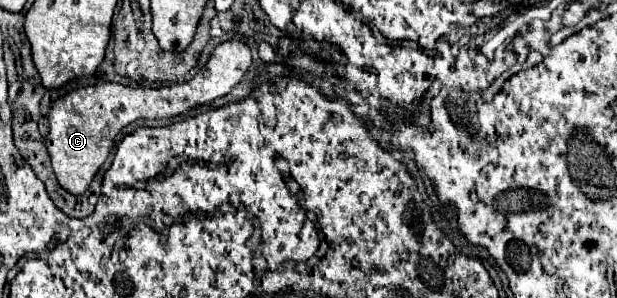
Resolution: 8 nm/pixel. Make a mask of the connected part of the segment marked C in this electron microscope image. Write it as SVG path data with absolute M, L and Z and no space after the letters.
M229 39L219 43L211 51L207 65L201 67L193 79L177 85L133 89L121 83L97 81L89 87L71 89L67 95L51 103L47 115L49 133L45 137L45 145L59 185L73 195L81 195L107 159L113 147L113 139L121 133L123 127L131 125L137 119L169 119L197 105L211 103L213 99L227 95L237 83L241 83L249 65L251 51L247 43L239 39Z

